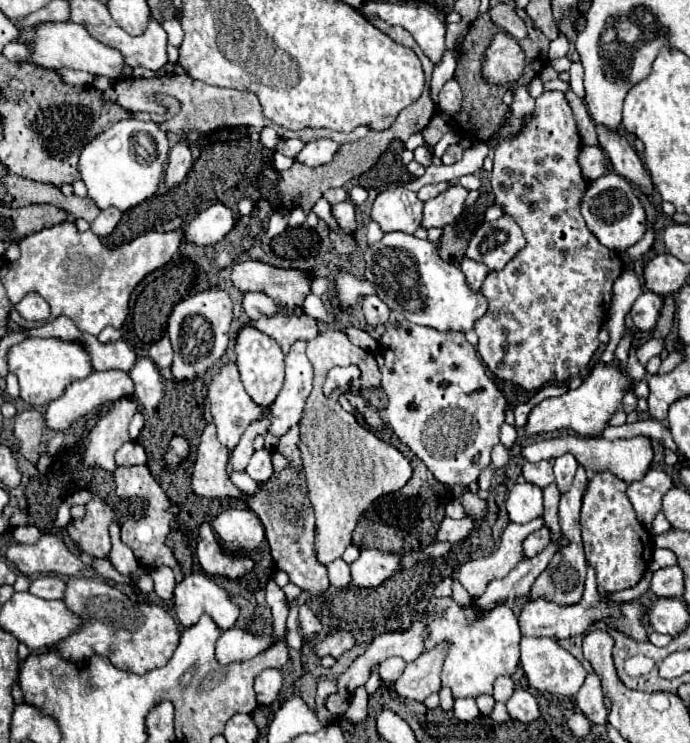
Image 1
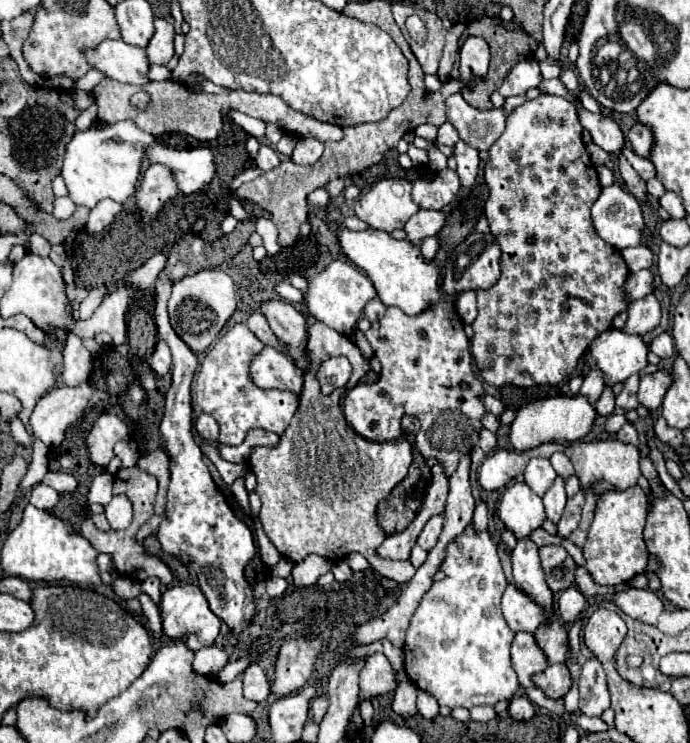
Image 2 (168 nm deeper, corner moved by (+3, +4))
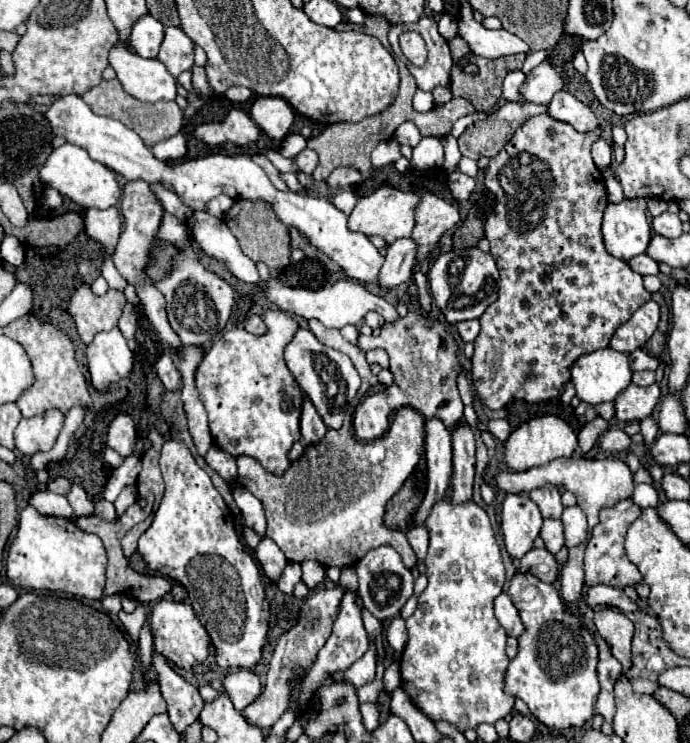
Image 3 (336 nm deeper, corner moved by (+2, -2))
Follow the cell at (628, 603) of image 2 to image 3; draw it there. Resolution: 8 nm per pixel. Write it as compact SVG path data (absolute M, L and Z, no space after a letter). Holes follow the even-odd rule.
M605 584L589 586L585 592L585 602L589 606L613 606L613 608L619 608L621 612L637 610L635 602L623 590L617 590L613 586L605 586Z

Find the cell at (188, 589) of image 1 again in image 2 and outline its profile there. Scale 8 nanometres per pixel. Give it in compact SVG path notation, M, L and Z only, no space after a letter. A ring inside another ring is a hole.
M176 584L164 590L162 602L160 602L160 614L162 614L162 628L168 638L180 638L188 636L188 648L200 650L204 646L212 646L216 636L220 634L222 620L210 610L206 596L196 584Z

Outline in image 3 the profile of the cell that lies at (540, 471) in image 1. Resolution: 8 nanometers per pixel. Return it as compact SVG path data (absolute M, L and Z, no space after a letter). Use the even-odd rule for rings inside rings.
M535 488L529 492L529 498L539 506L543 518L561 518L563 504L561 504L561 494L557 488Z

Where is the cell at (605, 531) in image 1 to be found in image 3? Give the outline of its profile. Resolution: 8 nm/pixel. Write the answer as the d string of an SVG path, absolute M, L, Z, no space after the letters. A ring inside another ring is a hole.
M631 498L601 510L601 522L593 528L591 538L587 542L587 550L585 550L585 584L587 586L607 584L613 588L625 588L625 586L635 586L637 582L641 582L641 572L637 572L637 568L629 564L629 558L625 556L625 550L623 550L625 532L639 514L641 514L641 508L635 506Z

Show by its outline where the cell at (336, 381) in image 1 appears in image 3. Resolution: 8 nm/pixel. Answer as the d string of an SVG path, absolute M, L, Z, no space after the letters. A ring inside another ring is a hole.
M299 328L293 342L285 348L285 360L287 360L287 366L293 372L295 380L299 382L303 392L309 396L315 410L323 418L323 422L327 424L327 428L339 430L343 424L343 418L345 418L345 408L355 398L355 394L361 386L361 378L359 378L353 362L343 352L323 346L305 328Z

